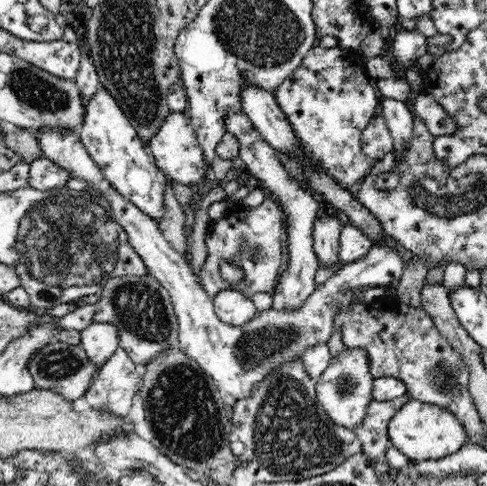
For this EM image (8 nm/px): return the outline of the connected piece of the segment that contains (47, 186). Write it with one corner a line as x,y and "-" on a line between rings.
44,156
30,163
28,186
36,190
50,190
56,187
64,187
71,179
71,174
54,161
46,159

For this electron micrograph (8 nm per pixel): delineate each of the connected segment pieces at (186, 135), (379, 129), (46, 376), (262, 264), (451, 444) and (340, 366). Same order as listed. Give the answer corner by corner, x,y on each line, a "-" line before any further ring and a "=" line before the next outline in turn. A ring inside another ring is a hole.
170,111
168,118
148,145
149,153
154,157
155,166
162,176
168,176
180,184
198,184
204,174
210,174
211,168
206,165
205,154
187,112
=
380,110
362,131
360,147
363,156
366,156
367,160
372,160
372,164
378,164
382,157
394,150
392,133
=
54,340
52,344
38,349
35,355
31,356
28,367
36,389
50,389
71,402
85,397
98,372
98,367
96,368
81,345
69,345
60,340
=
270,198
264,199
255,209
234,204
228,216
210,225
205,234
207,257
199,272
199,282
210,298
221,290
238,290
247,297
262,291
272,294
284,264
285,247
282,246
282,238
286,238
285,234
286,221
278,202
-
222,258
228,258
230,262
243,268
241,281
234,284
222,278
218,268
218,262
222,262
=
410,399
410,402
406,402
396,414
391,416
389,422
388,437
391,445
394,445
402,454
406,454
413,462
444,458
470,444
465,424
454,415
454,412
450,412
449,408
439,404
=
345,347
318,378
315,390
319,405
330,416
335,425
354,432
362,426
369,405
374,401
374,376
370,371
369,355
364,347

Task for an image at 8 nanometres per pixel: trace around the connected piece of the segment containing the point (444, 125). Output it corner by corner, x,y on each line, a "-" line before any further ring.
420,94
413,102
412,114
417,116
435,137
455,131
454,117
446,113
432,95

